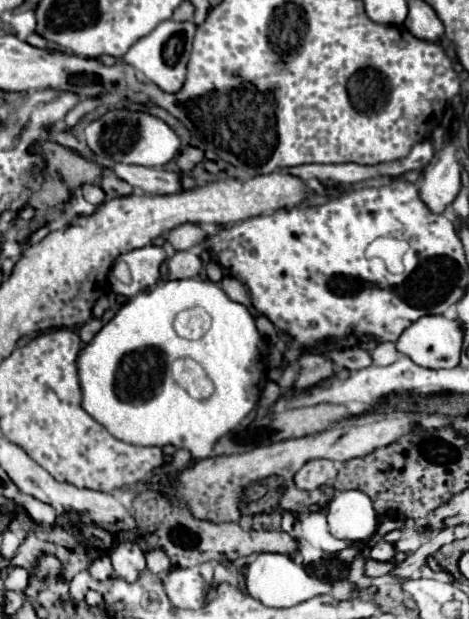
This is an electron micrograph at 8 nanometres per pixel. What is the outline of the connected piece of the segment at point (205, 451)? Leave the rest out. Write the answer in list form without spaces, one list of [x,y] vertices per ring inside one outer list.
[[[199,277],[165,281],[131,297],[95,339],[81,349],[77,367],[81,389],[85,389],[85,411],[125,443],[160,448],[172,445],[188,449],[199,461],[211,457],[215,443],[235,429],[259,401],[268,381],[268,354],[253,315],[245,305],[231,301],[217,283]]]

